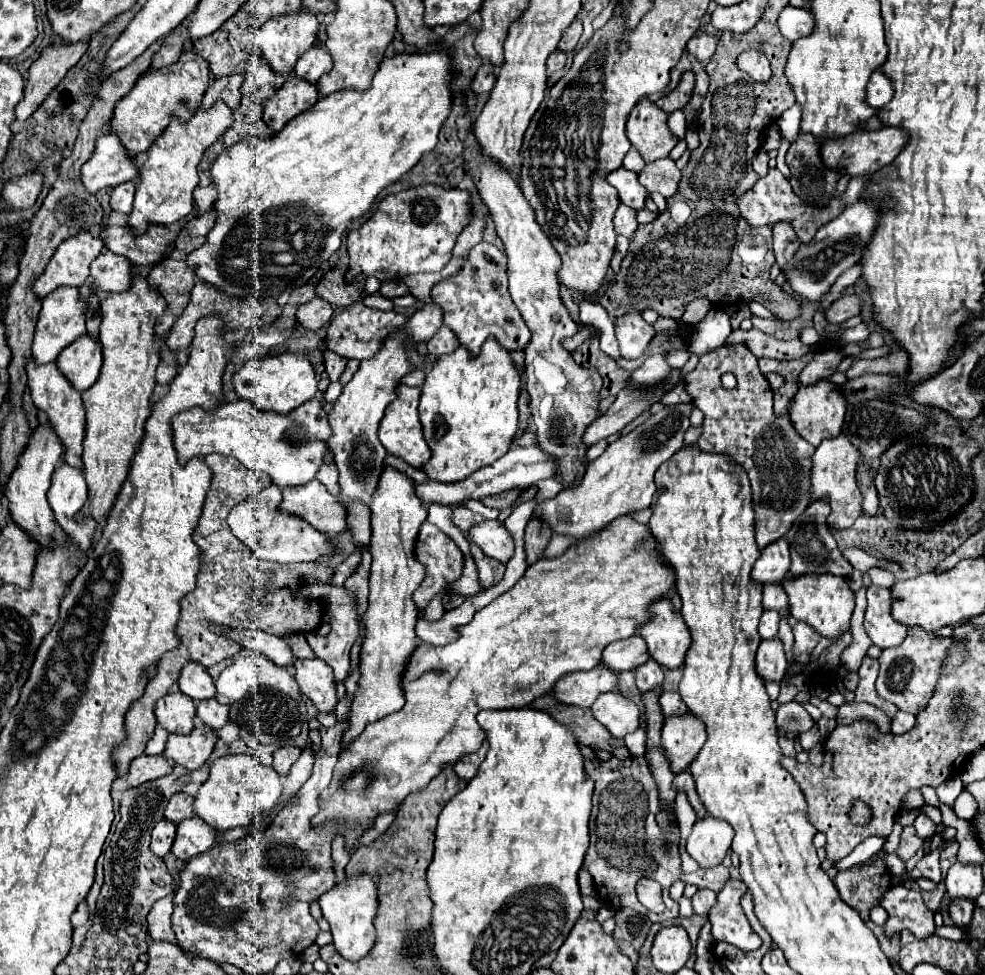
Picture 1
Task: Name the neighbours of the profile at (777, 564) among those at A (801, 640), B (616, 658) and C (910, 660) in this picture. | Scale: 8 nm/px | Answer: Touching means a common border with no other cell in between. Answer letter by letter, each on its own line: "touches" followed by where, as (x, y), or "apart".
A: apart
B: apart
C: apart

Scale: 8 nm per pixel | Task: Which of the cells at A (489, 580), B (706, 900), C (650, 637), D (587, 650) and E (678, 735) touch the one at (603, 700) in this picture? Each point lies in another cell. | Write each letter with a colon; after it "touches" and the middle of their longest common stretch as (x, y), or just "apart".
A: apart
B: apart
C: apart
D: apart
E: apart

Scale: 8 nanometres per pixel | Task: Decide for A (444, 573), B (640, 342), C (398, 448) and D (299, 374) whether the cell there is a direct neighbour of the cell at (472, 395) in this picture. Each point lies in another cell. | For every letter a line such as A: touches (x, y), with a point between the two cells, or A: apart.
A: apart
B: apart
C: touches (422, 429)
D: apart

